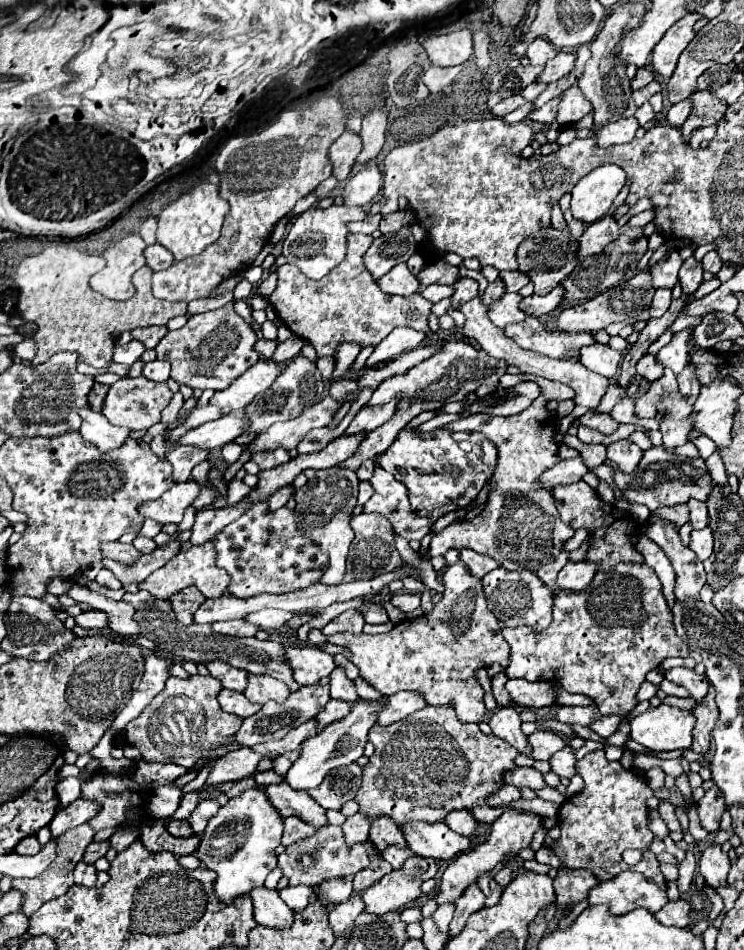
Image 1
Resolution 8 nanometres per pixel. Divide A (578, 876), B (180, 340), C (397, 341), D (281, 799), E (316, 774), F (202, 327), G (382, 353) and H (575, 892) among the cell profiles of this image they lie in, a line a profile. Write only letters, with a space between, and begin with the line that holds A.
A H
B F
C G
D
E

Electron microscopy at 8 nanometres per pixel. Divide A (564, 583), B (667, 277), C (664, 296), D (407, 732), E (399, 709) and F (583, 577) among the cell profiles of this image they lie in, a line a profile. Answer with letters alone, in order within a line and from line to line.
A F
B
C
D
E

